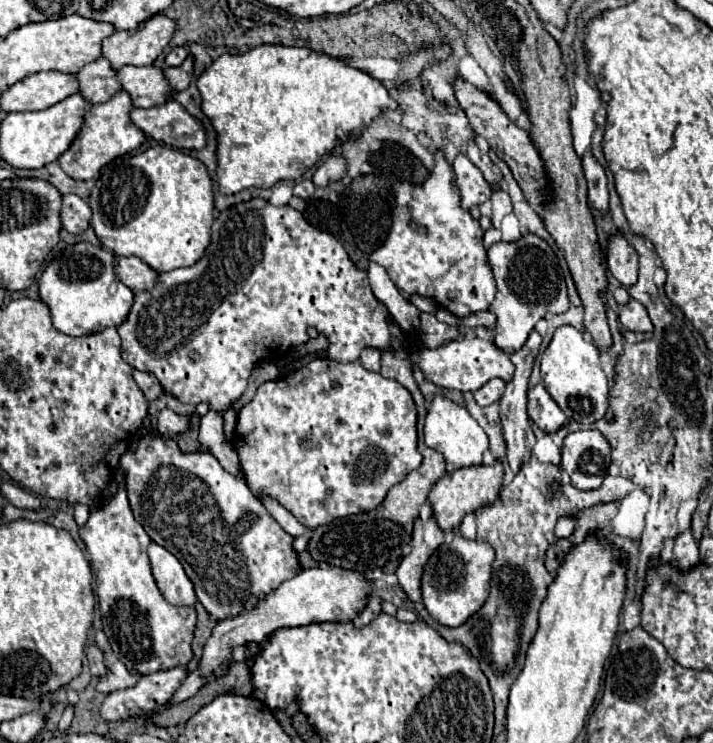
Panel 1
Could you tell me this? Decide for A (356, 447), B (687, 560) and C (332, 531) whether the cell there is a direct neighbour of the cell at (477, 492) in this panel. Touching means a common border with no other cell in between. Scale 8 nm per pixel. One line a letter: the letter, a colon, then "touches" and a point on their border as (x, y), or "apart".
A: apart
B: apart
C: touches (433, 484)

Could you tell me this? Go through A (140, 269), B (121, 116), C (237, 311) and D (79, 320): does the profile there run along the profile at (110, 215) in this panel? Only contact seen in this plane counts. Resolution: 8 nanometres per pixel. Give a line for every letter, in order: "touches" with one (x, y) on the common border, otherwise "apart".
A: touches (140, 260)
B: touches (109, 162)
C: touches (200, 257)
D: touches (107, 248)

